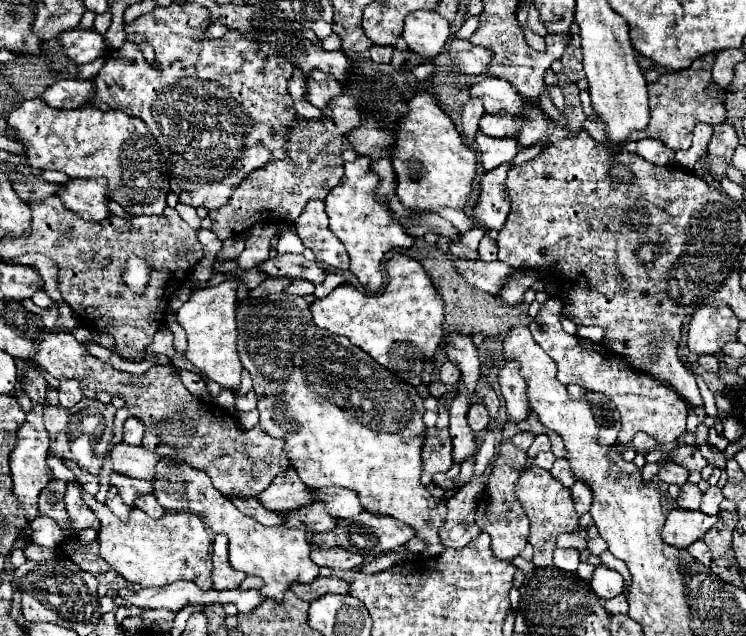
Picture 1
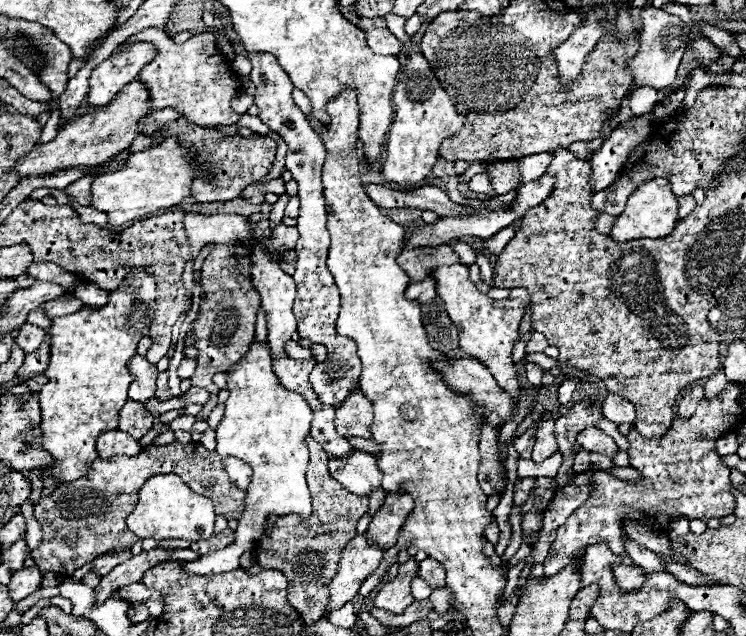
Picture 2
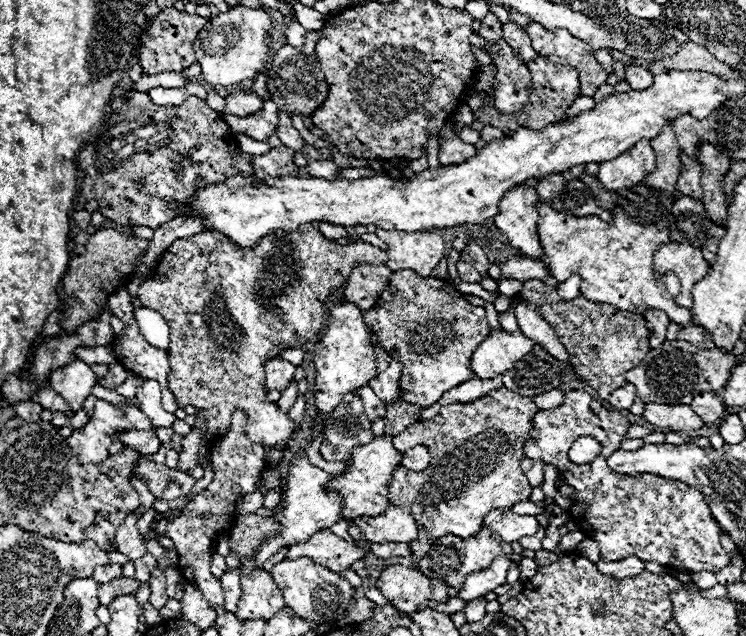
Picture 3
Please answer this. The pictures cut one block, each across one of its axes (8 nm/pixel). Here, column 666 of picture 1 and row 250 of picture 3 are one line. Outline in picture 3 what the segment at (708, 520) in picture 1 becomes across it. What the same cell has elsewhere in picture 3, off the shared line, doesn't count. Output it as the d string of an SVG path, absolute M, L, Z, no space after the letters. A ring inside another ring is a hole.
M520 186L512 188L500 200L500 210L494 218L494 224L502 238L526 258L540 258L544 254L540 238L538 238L538 212L534 204L538 202L538 194L534 188Z

